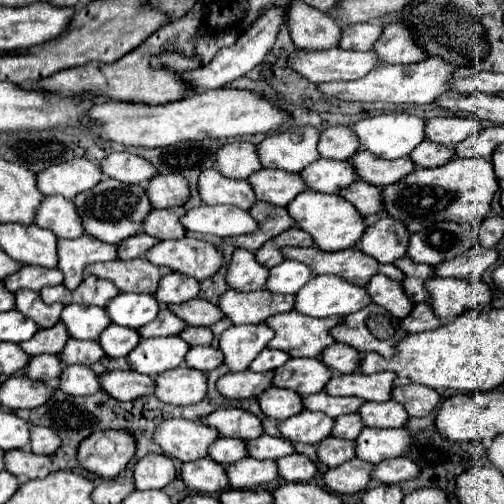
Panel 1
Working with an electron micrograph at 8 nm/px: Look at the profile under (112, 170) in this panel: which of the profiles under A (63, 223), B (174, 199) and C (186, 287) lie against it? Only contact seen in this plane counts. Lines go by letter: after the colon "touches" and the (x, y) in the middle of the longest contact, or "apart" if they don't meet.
A: apart
B: touches (150, 179)
C: apart

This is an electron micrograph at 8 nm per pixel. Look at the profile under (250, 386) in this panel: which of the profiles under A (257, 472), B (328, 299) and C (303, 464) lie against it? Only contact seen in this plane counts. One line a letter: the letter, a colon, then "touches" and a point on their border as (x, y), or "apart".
A: apart
B: apart
C: apart

